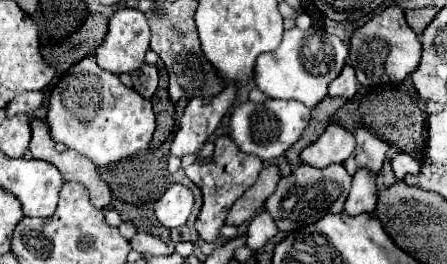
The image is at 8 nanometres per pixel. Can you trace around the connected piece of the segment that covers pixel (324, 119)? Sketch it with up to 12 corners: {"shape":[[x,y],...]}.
{"shape":[[327,96],[312,109],[307,130],[285,152],[299,166],[301,150],[325,132],[347,101]]}

